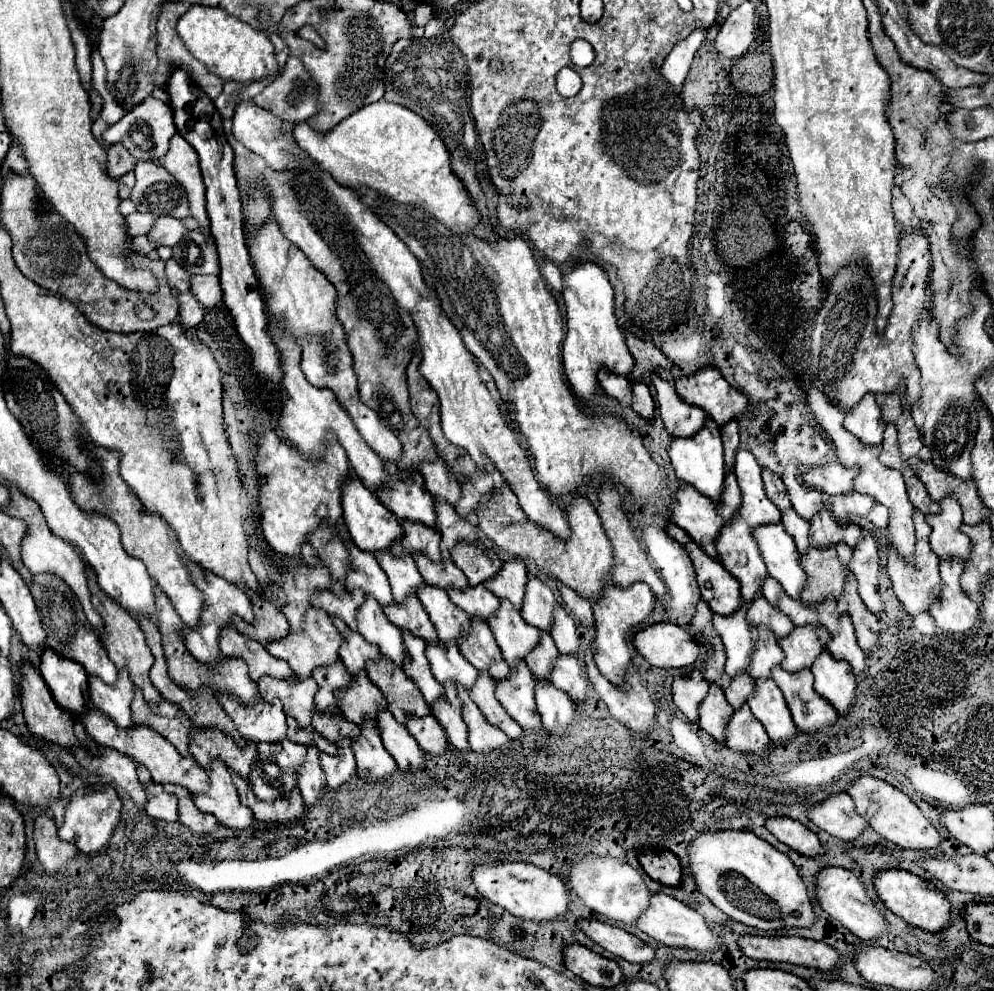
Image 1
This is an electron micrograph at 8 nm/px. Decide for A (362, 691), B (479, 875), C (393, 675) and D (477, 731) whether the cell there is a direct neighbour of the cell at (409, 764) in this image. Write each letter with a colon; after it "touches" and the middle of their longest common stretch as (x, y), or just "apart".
A: touches (377, 716)
B: apart
C: touches (395, 718)
D: apart

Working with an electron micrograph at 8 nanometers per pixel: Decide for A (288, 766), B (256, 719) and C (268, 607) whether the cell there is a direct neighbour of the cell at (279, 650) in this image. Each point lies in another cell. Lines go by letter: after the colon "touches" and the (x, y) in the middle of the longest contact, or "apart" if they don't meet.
A: apart
B: apart
C: touches (278, 640)

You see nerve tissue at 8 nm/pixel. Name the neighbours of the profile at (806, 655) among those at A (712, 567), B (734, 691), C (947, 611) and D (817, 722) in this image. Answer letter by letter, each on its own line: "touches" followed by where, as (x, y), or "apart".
A: apart
B: apart
C: apart
D: touches (794, 672)

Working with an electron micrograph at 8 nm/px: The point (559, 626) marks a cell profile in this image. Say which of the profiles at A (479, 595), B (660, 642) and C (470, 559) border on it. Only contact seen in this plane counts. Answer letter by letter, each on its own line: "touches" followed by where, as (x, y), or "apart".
A: apart
B: apart
C: apart

